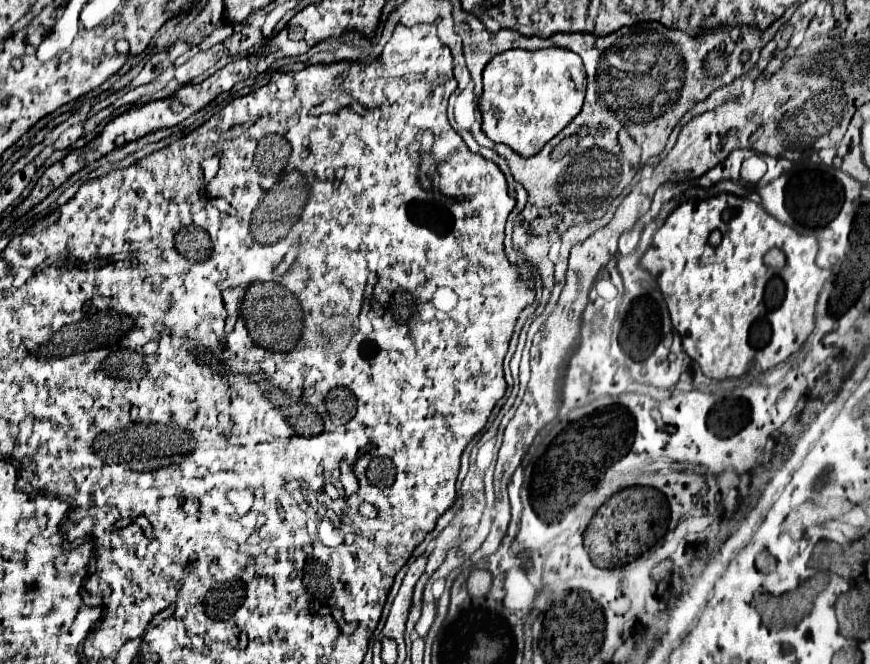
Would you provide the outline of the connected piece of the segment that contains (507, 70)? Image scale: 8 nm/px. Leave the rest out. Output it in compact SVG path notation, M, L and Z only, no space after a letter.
M546 48L538 52L508 50L494 58L496 64L496 112L486 110L486 126L500 126L500 144L514 148L520 156L532 156L544 148L572 118L580 112L586 90L586 72L578 54L564 48Z

